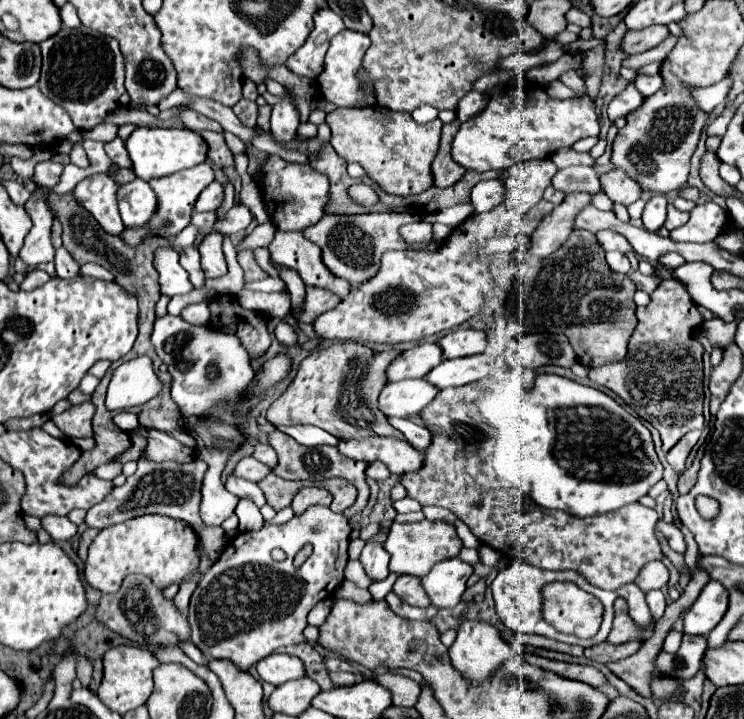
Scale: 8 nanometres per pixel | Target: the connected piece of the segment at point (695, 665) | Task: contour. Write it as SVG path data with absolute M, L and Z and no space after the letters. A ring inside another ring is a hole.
M683 636L681 648L675 654L661 652L655 660L655 672L665 678L673 678L685 682L697 674L701 668L701 658L707 648L707 640L703 636Z

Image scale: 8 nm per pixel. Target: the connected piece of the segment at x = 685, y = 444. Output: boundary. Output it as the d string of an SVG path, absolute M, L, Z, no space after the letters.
M699 430L689 432L687 436L683 436L683 440L679 440L679 444L675 444L675 448L671 448L671 450L667 452L667 462L669 462L677 472L683 472L685 460L687 460L687 456L689 456L691 448L697 444L699 434L701 434Z

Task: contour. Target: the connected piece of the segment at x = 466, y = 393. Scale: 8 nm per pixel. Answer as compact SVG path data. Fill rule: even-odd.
M485 380L443 388L419 414L433 438L427 450L423 450L423 468L399 476L409 498L421 506L433 504L451 510L471 528L481 544L503 552L507 560L521 558L527 564L547 570L577 570L603 590L617 590L621 584L633 582L647 562L663 560L661 544L655 536L659 516L653 508L635 502L609 514L575 518L561 510L539 508L539 504L515 488L505 490L493 486L485 476L485 458L483 450L479 450L481 444L485 444L485 422L475 406L475 388L481 384L485 384ZM471 502L475 502L473 510Z

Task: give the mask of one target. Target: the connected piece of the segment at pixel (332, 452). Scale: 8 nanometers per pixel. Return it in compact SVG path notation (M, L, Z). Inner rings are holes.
M273 430L271 434L269 434L269 444L273 446L273 450L277 452L277 456L279 456L279 462L277 462L277 466L275 466L275 474L279 476L279 478L285 478L285 480L289 480L289 472L293 474L293 478L295 480L327 480L327 478L345 478L347 482L351 482L355 488L357 488L357 492L359 492L359 496L357 496L357 506L355 506L355 514L359 514L365 506L367 506L367 502L369 502L369 486L367 486L367 482L365 482L365 470L367 470L367 462L357 462L357 460L351 460L351 458L345 458L343 454L339 454L337 452L337 448L333 448L333 446L313 446L313 448L307 448L307 446L301 446L301 444L297 444L291 436L287 436L287 434L283 434L283 432L279 432L279 430Z

